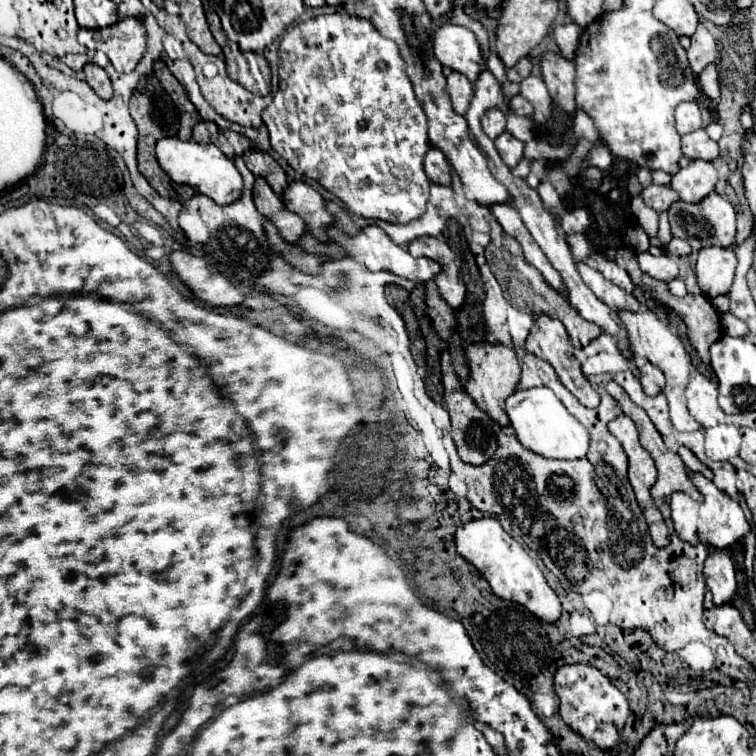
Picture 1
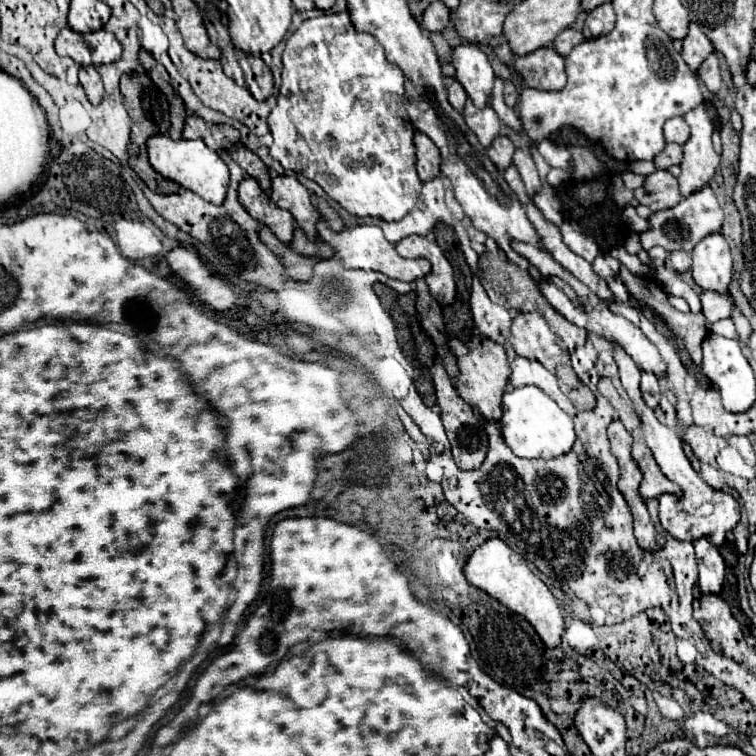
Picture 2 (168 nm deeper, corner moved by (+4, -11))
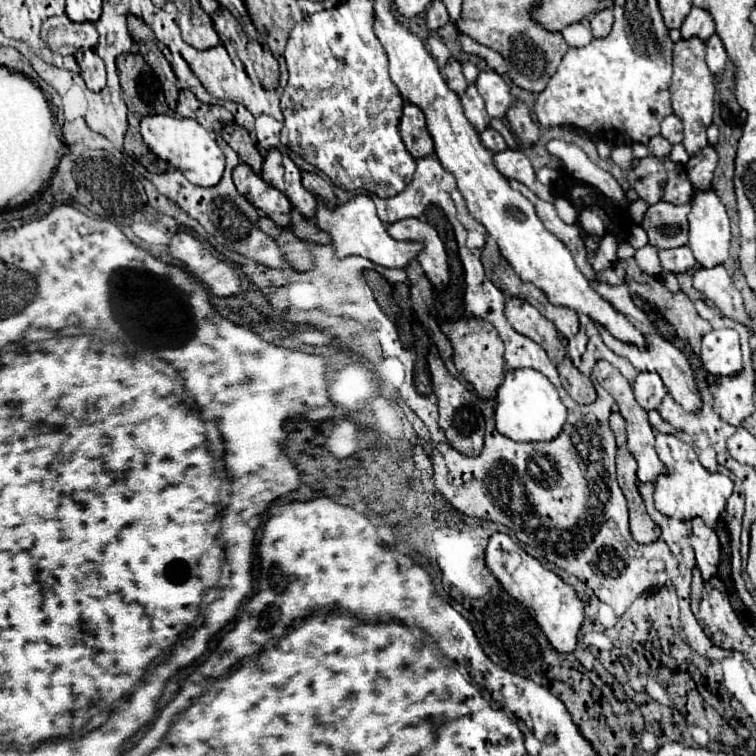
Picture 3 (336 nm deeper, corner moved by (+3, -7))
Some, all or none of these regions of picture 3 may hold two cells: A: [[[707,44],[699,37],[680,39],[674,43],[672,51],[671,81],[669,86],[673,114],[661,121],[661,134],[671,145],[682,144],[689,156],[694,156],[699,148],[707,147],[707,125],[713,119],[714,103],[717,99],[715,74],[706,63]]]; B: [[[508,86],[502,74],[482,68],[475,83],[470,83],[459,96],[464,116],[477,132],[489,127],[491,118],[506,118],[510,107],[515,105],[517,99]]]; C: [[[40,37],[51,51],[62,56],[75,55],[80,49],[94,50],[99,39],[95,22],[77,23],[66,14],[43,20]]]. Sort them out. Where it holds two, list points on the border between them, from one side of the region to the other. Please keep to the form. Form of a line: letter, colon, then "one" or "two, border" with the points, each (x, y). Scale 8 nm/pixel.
A: two, border (672, 114), (681, 122), (681, 143)
B: two, border (474, 83), (483, 101), (485, 110), (491, 117)
C: one

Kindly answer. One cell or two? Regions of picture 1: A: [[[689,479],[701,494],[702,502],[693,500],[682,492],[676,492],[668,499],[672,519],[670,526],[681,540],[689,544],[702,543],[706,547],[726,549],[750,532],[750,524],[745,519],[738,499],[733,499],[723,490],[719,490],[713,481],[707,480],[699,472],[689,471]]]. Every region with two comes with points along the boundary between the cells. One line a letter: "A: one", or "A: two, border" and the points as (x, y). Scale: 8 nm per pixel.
A: one

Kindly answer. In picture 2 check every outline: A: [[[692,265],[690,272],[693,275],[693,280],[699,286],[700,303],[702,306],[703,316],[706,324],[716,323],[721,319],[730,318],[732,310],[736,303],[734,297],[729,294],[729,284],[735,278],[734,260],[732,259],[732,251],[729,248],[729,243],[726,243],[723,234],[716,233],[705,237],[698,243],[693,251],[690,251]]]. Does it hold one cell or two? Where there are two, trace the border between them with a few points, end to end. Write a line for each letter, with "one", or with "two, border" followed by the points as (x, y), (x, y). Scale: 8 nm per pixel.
A: two, border (701, 291), (712, 290), (718, 293), (728, 293)

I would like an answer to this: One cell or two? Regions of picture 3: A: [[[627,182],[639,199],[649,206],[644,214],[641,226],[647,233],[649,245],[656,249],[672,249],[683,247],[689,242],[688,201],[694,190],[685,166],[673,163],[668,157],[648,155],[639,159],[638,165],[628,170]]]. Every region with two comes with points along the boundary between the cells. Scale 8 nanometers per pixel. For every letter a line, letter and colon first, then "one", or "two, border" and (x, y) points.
A: two, border (687, 204), (674, 204), (660, 200), (649, 205)

